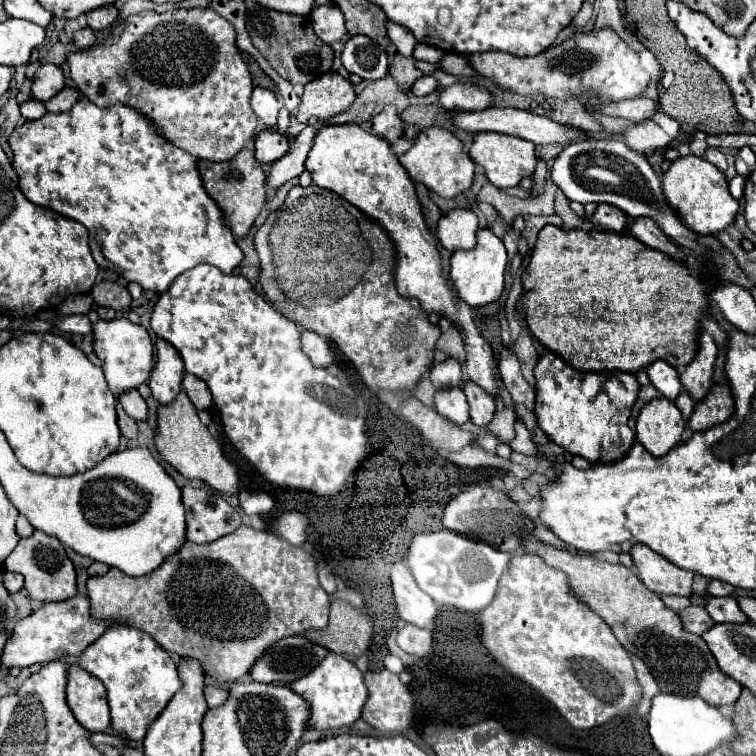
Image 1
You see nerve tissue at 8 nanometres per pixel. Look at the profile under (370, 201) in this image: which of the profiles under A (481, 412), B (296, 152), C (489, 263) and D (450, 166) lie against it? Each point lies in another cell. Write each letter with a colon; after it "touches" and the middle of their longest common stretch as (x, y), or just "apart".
A: touches (482, 388)
B: touches (311, 145)
C: touches (465, 302)
D: touches (406, 170)

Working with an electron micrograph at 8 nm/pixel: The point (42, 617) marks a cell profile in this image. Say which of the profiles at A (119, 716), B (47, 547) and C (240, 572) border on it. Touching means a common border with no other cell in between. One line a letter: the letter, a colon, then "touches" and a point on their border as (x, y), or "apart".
A: touches (91, 644)
B: touches (60, 600)
C: touches (91, 616)

